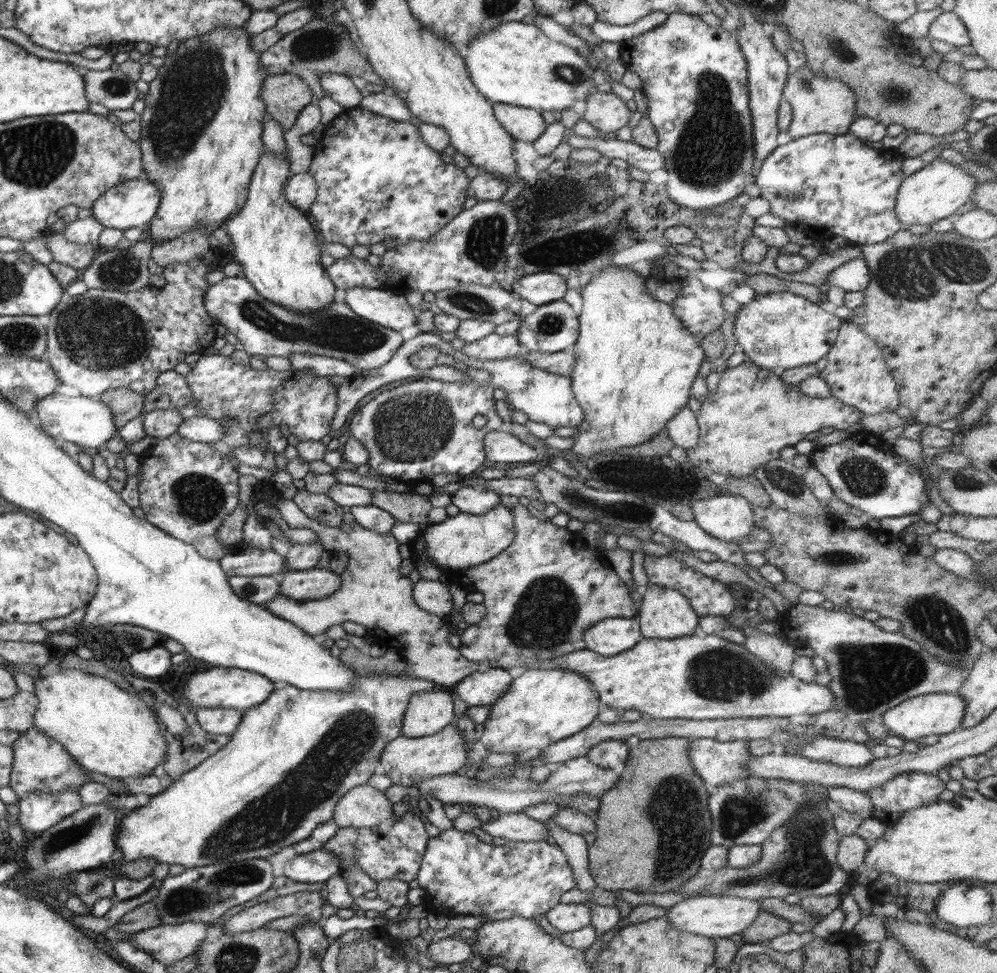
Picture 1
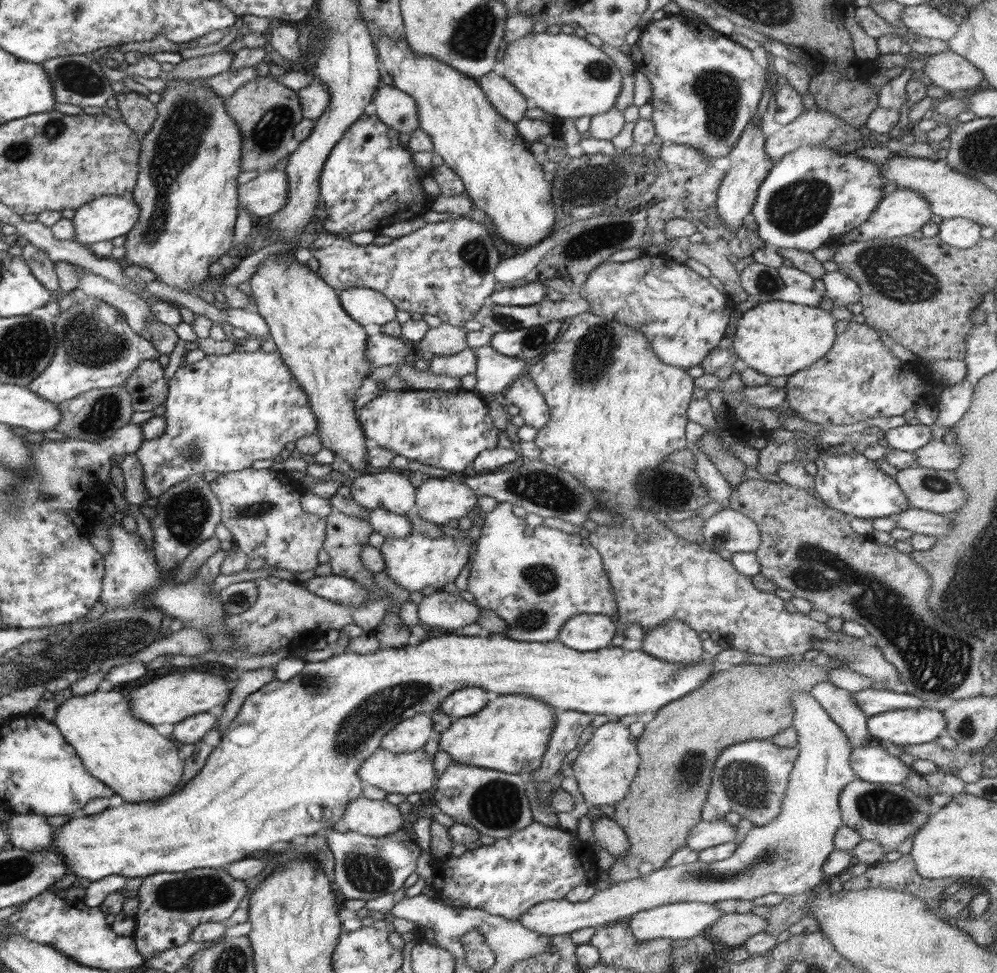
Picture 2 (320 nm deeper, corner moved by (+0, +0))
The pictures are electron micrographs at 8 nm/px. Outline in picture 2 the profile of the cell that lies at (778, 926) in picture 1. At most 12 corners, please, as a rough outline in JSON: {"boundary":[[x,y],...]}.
{"boundary":[[752,913],[723,914],[707,935],[738,947],[764,932],[765,918]]}

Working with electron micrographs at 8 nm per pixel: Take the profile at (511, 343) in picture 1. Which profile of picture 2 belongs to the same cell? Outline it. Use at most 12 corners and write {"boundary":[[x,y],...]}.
{"boundary":[[474,348],[433,356],[428,370],[452,378],[472,374]]}

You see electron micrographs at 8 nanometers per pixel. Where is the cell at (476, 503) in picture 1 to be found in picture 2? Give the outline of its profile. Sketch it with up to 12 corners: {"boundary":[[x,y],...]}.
{"boundary":[[431,476],[415,492],[418,516],[437,525],[472,515],[466,484]]}

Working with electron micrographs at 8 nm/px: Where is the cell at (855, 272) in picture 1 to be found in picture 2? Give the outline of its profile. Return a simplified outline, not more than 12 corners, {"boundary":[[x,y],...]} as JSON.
{"boundary":[[839,270],[822,278],[832,308],[861,302],[861,289]]}

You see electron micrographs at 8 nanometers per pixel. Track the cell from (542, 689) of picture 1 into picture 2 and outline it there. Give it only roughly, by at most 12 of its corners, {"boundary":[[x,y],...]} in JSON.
{"boundary":[[491,696],[453,720],[452,764],[525,776],[541,766],[552,707]]}

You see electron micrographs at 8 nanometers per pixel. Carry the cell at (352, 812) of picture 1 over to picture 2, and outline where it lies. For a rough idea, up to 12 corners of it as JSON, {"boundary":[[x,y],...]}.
{"boundary":[[364,796],[343,814],[348,830],[385,837],[403,828],[404,815],[386,800]]}

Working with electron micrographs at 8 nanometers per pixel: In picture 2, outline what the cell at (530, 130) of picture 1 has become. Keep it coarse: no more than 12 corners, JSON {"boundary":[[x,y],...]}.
{"boundary":[[503,75],[476,80],[498,114],[516,124],[526,97]]}

